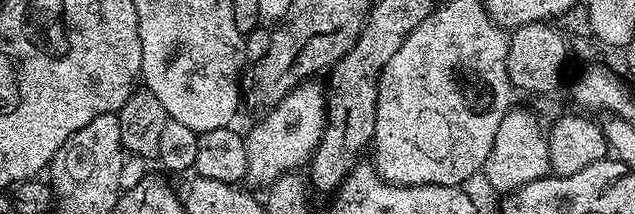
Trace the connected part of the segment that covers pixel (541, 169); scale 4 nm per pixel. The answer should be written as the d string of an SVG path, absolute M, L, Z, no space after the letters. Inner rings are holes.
M511 108L498 125L492 151L481 169L481 177L493 189L500 190L500 195L506 196L512 190L519 190L525 184L533 184L533 180L541 180L550 174L549 148L544 127L539 127L538 120L530 118L525 111Z

